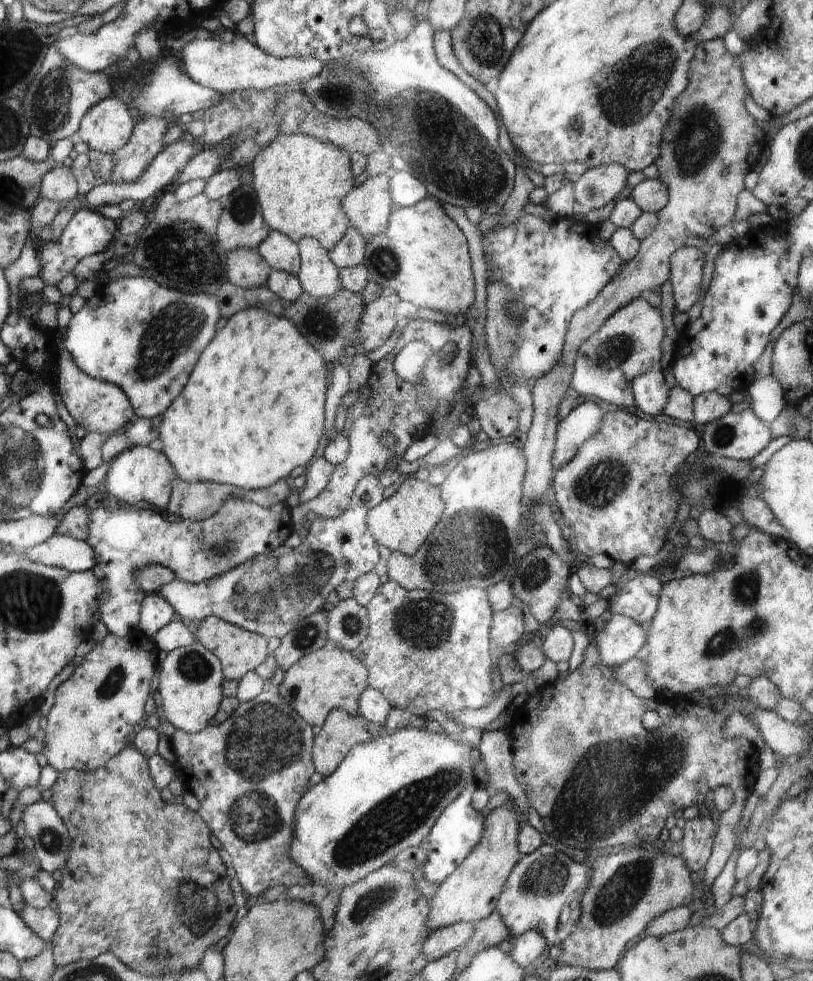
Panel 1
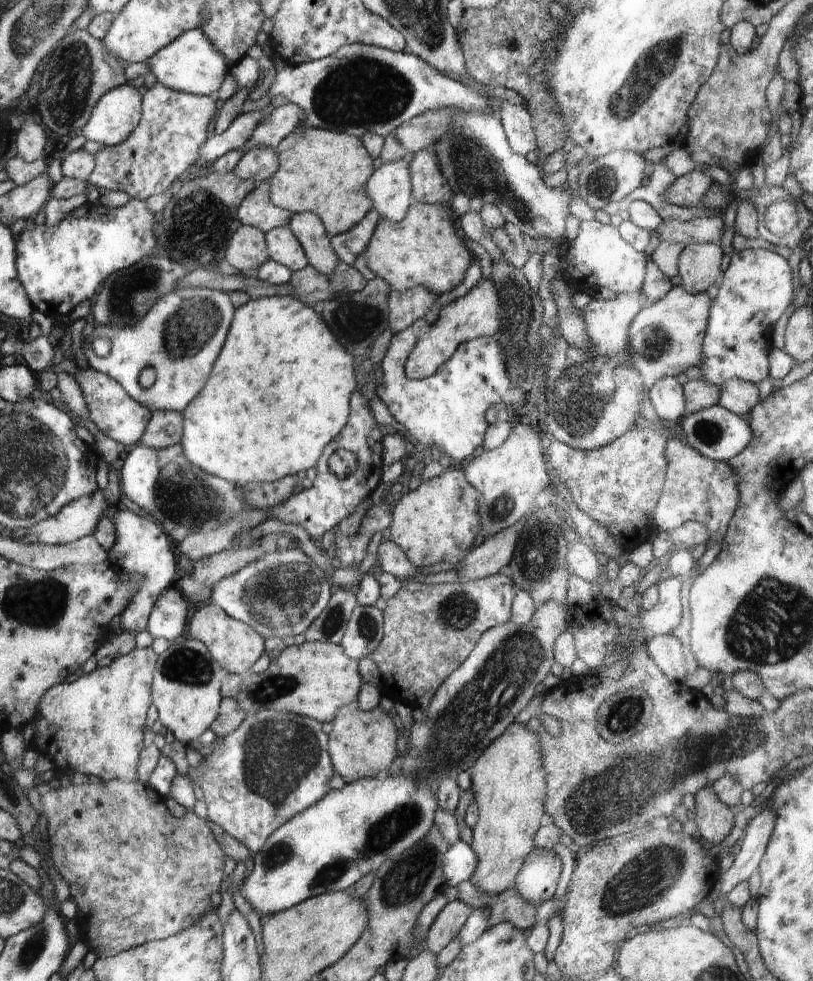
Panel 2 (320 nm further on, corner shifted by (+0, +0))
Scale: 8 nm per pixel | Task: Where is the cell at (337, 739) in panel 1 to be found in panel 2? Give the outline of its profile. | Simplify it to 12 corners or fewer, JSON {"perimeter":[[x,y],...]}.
{"perimeter":[[380,705],[338,710],[331,757],[346,783],[386,774],[399,753]]}

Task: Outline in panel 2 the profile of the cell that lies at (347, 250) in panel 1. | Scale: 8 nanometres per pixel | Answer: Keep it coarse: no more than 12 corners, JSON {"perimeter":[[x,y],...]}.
{"perimeter":[[376,209],[334,235],[338,258],[352,267],[380,219]]}

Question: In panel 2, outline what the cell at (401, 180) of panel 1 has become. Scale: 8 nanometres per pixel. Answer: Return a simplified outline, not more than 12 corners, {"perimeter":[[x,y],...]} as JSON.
{"perimeter":[[430,149],[409,163],[411,196],[450,203],[453,192]]}

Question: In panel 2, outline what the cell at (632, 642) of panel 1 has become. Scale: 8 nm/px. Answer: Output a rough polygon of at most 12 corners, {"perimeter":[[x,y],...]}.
{"perimeter":[[666,574],[640,614],[646,634],[671,635],[683,617],[682,581]]}

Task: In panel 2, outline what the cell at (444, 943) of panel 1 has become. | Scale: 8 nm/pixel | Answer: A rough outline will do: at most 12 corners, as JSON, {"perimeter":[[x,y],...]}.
{"perimeter":[[447,902],[430,927],[426,947],[438,954],[464,926],[472,907]]}

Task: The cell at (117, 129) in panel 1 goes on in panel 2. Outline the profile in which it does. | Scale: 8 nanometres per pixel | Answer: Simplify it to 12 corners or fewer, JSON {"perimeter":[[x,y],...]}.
{"perimeter":[[129,82],[98,101],[83,135],[120,145],[140,124]]}

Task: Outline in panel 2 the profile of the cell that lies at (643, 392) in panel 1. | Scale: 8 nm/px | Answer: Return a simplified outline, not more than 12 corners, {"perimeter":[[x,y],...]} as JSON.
{"perimeter":[[662,377],[648,390],[660,420],[686,415],[683,385]]}

